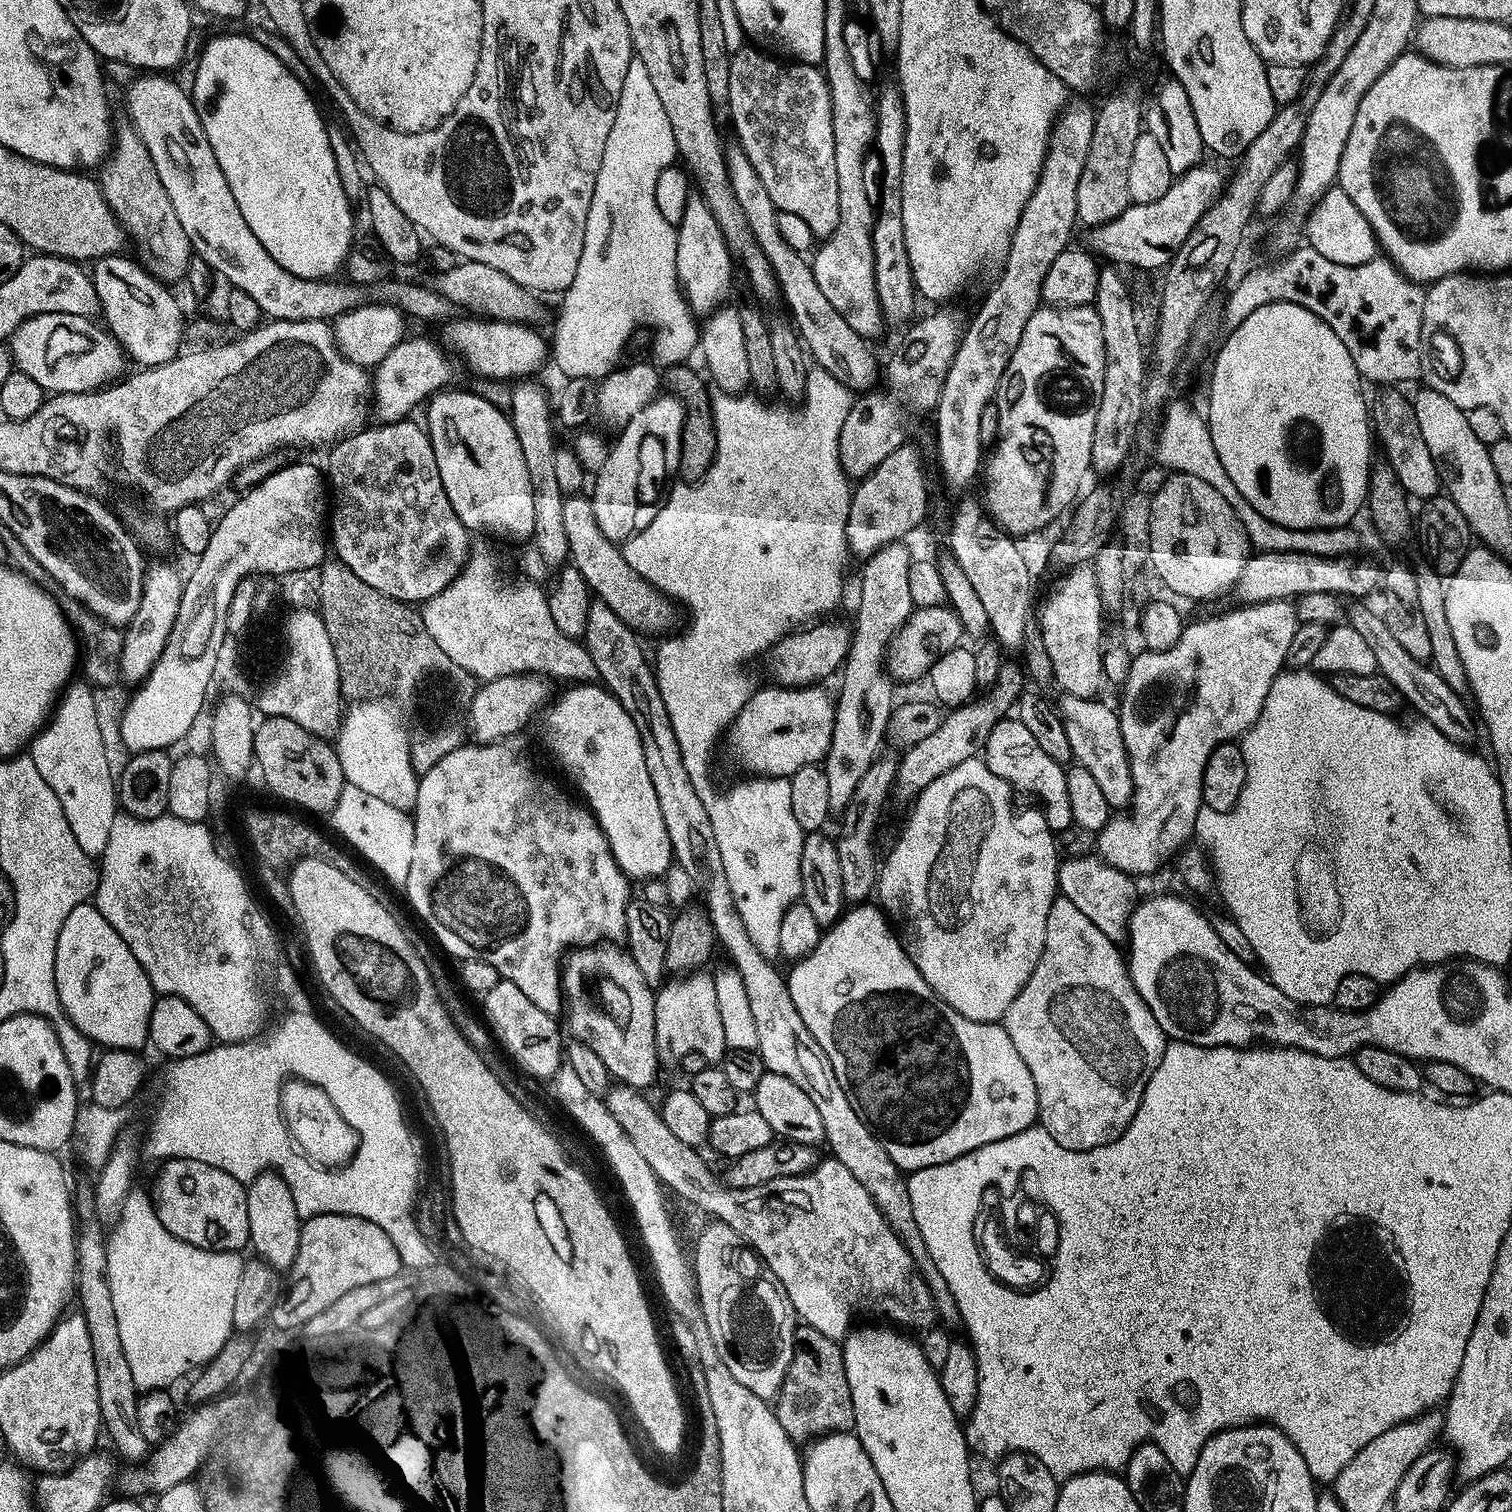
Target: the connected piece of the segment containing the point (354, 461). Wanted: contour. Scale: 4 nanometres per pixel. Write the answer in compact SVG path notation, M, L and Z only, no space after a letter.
M412 418L396 420L392 424L377 423L375 427L368 428L365 432L360 432L361 430L353 431L351 434L335 441L327 449L327 452L329 452L326 480L330 485L330 512L332 508L332 536L330 532L330 544L331 547L332 544L336 547L336 552L334 552L335 559L341 560L350 570L354 570L354 574L358 574L358 578L362 578L362 582L366 582L366 586L374 586L374 590L378 590L395 600L423 602L434 598L442 590L446 590L446 586L450 586L450 582L454 582L456 577L463 572L466 557L469 555L468 539L470 539L470 536L463 522L458 518L458 514L454 514L454 506L450 506L450 502L446 498L444 487L438 474L438 462L434 462L432 441L429 440L427 431L421 425L419 428L412 421Z

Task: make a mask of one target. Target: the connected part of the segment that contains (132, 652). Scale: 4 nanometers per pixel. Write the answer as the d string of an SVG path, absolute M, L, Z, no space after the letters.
M152 563L147 565L141 606L122 632L124 645L120 655L120 674L125 681L128 679L132 686L139 685L156 665L166 646L166 638L170 638L174 618L178 618L181 587L182 576L179 576L170 565Z

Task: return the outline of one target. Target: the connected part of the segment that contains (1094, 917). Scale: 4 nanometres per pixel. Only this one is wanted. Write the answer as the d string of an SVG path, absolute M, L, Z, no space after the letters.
M1095 855L1092 856L1072 856L1069 860L1060 860L1060 869L1056 875L1059 895L1070 898L1070 902L1074 902L1074 906L1078 906L1078 910L1082 910L1082 914L1086 914L1086 918L1090 918L1090 922L1094 922L1094 926L1098 926L1098 930L1106 934L1106 938L1117 942L1123 941L1123 936L1125 939L1129 935L1128 921L1132 919L1132 910L1138 903L1137 881L1128 873L1110 866Z

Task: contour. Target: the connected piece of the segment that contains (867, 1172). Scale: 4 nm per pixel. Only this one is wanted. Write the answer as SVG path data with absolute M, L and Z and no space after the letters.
M838 1098L838 1112L834 1112L834 1122L828 1122L824 1128L824 1140L832 1147L831 1155L854 1178L858 1178L865 1190L874 1198L878 1210L884 1216L884 1221L892 1227L892 1232L903 1242L906 1250L912 1255L912 1261L916 1263L916 1268L920 1271L920 1277L926 1282L926 1286L932 1295L932 1304L936 1307L936 1315L945 1325L961 1323L960 1311L954 1302L954 1294L950 1294L950 1286L946 1286L946 1278L942 1278L942 1270L934 1266L934 1258L930 1258L930 1250L926 1250L926 1242L918 1230L918 1222L914 1222L914 1210L910 1206L910 1190L905 1173L886 1154L886 1146L869 1128L863 1116L850 1106L850 1102L842 1102Z

